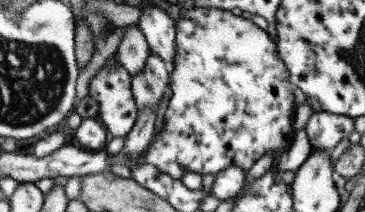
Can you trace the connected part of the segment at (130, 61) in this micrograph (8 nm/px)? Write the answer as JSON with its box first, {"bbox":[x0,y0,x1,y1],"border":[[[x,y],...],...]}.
{"bbox":[117,24,151,76],"border":[[[128,24],[124,30],[123,40],[117,51],[117,58],[128,70],[130,76],[142,73],[151,54],[145,36],[137,24]]]}

